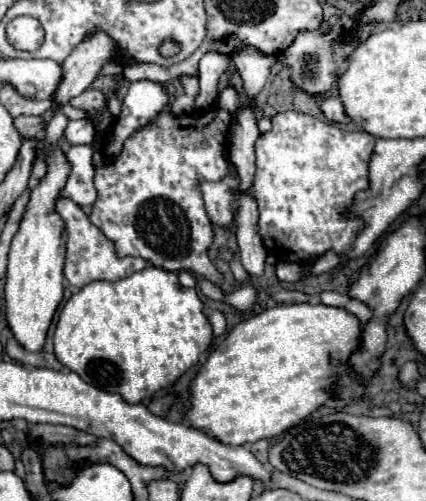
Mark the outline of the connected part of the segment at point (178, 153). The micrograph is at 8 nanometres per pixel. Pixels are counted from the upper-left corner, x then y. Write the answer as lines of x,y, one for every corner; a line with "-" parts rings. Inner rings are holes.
229,84
219,92
217,106
209,110
201,110
189,116
175,116
173,112
163,112
157,118
157,122
141,128
125,142
119,158
95,170
97,200
93,204
89,220
115,244
119,258
123,256
143,258
151,266
169,272
189,270
193,274
205,276
217,286
221,284
221,276
217,274
213,262
207,256
215,232
207,216
199,186
201,182
223,180
223,176
227,176
227,172
231,170
231,164
227,160
227,134
239,108
241,108
241,92
233,84
-
187,118
191,118
193,124
185,126
183,120

